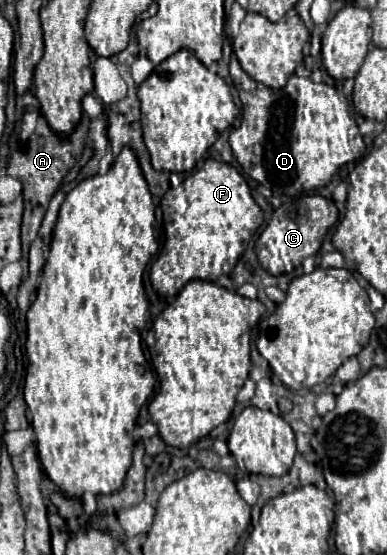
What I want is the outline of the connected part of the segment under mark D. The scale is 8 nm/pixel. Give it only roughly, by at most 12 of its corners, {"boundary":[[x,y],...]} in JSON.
{"boundary":[[230,75],[242,171],[280,195],[330,183],[366,153],[348,99],[292,75]]}

